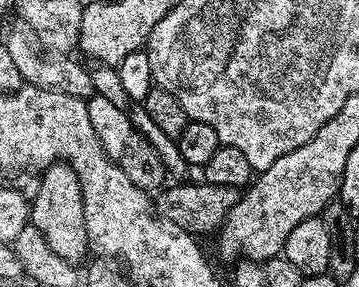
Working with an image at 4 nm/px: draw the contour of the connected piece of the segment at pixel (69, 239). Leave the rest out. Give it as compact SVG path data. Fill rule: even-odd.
M58 163L46 167L40 178L39 195L31 202L31 223L43 235L51 251L63 260L77 263L84 253L90 252L79 175L75 175L70 165Z

